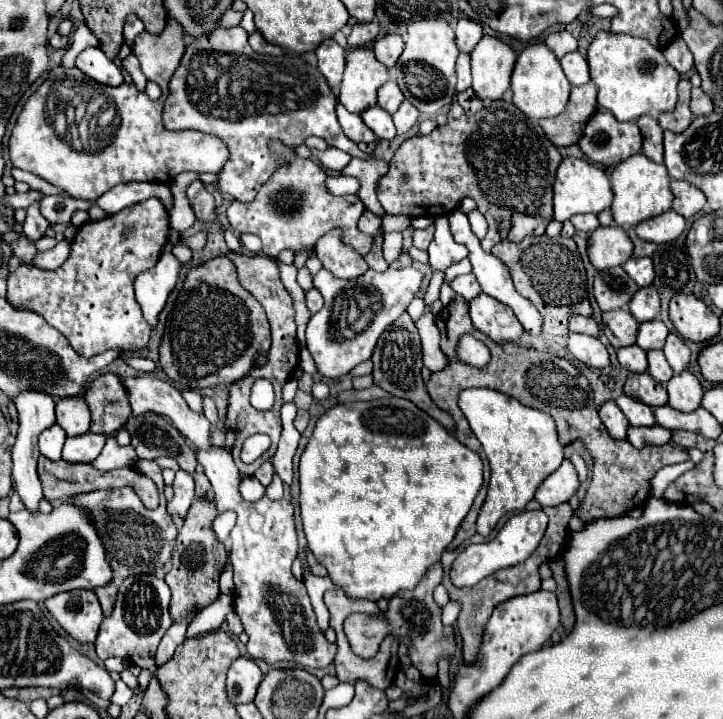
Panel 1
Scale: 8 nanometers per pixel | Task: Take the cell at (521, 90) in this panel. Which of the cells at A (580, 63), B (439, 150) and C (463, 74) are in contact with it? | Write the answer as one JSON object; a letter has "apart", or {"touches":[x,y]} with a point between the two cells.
{"A":{"touches":[564,73]},"B":{"touches":[522,112]},"C":"apart"}

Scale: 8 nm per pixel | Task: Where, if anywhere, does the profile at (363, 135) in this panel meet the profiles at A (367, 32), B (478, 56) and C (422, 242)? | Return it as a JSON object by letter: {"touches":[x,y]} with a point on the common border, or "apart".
{"A":"apart","B":"apart","C":"apart"}

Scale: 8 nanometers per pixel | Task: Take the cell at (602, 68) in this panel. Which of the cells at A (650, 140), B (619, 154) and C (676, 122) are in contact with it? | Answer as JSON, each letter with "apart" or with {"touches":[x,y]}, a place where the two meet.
{"A":{"touches":[646,114]},"B":{"touches":[616,117]},"C":{"touches":[676,100]}}

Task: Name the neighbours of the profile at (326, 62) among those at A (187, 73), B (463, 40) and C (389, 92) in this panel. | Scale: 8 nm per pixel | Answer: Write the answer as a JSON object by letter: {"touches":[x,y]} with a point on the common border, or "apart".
{"A":{"touches":[324,78]},"B":"apart","C":"apart"}

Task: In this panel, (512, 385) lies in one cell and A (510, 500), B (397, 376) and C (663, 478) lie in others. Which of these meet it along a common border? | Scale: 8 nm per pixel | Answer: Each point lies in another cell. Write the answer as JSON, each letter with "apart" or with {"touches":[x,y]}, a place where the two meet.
{"A":{"touches":[512,397]},"B":{"touches":[440,408]},"C":{"touches":[663,467]}}

